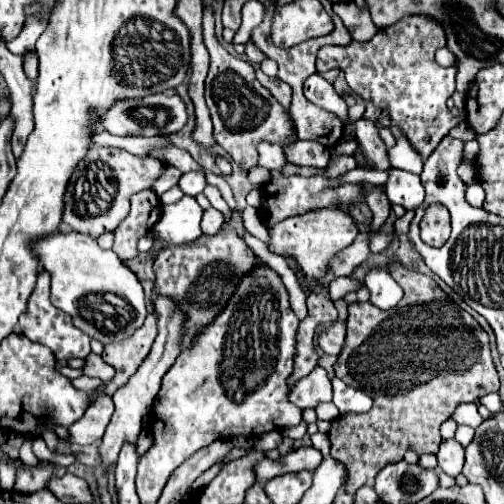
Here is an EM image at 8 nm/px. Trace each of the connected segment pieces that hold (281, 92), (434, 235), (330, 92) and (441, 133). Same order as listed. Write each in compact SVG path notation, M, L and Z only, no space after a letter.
M260 68L256 70L256 78L260 80L260 84L264 86L264 88L268 88L270 90L270 94L284 106L284 110L286 112L290 112L290 100L292 100L292 88L286 84L286 82L280 82L278 78L270 78L270 76L266 76Z
M430 204L420 220L420 238L428 246L444 246L450 238L450 214L442 204Z
M312 74L310 78L306 78L306 82L304 82L304 96L310 102L314 102L316 106L322 106L322 108L334 112L338 118L342 118L342 122L346 124L346 128L344 128L346 134L350 134L354 130L354 126L348 122L346 102L334 90L334 86L330 82L326 82L320 74Z
M422 14L422 26L416 24L412 18L404 18L404 20L388 26L388 28L380 28L376 32L376 36L368 42L352 42L346 48L344 46L324 46L318 52L316 68L318 68L320 74L326 72L326 70L332 70L332 68L344 70L346 72L346 82L352 88L352 92L356 96L364 98L364 100L370 100L374 106L388 108L392 126L400 126L402 132L412 142L412 146L420 152L420 156L428 158L432 154L432 150L438 146L438 142L450 132L450 128L466 120L465 115L460 118L452 118L452 114L448 112L448 106L446 106L446 100L456 90L456 84L454 84L456 68L442 68L442 66L436 64L434 52L442 46L446 46L444 28L432 16Z

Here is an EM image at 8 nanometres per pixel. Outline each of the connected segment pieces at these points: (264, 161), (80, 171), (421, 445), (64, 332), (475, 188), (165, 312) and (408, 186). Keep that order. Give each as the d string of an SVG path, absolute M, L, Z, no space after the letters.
M260 142L258 146L258 164L268 168L268 170L276 170L276 168L282 168L286 164L286 158L284 158L284 150L282 146L278 144L272 144L272 142Z
M90 146L86 156L72 172L72 178L68 180L66 194L64 194L62 222L66 222L72 230L80 234L88 234L92 238L98 238L104 232L114 232L116 226L124 220L124 214L128 214L128 206L130 206L128 198L140 190L152 188L162 168L164 164L150 156L142 158L122 148Z
M394 260L388 268L404 290L404 298L396 308L386 312L378 310L372 302L348 304L348 334L338 362L334 364L336 378L364 390L374 400L372 410L364 414L338 416L332 420L328 430L332 458L344 464L348 472L344 488L350 494L354 494L364 484L372 486L376 474L388 462L402 460L408 448L414 448L418 454L436 454L442 442L440 424L454 414L458 402L474 402L484 394L498 392L500 386L490 354L490 338L484 328L466 310L462 310L458 304L452 304L429 276L406 270L398 260Z
M48 272L38 274L38 282L36 282L36 288L34 288L34 292L30 296L28 310L20 318L20 332L28 340L32 340L32 342L48 346L56 360L86 358L90 354L90 338L88 338L88 334L84 334L80 328L76 328L68 314L64 314L62 310L52 306L52 302L50 302L50 278L48 278Z
M476 182L476 184L470 184L468 188L466 188L466 202L470 204L470 206L474 206L474 208L482 208L482 204L484 204L484 188Z
M160 298L160 302L156 302L156 312L158 312L158 330L160 332L158 332L158 338L156 338L150 354L140 364L136 374L126 382L126 386L122 386L112 396L116 410L114 410L114 416L108 424L104 436L102 436L102 442L98 446L98 454L102 458L102 468L104 468L106 474L108 474L108 468L118 462L118 454L120 454L122 446L126 442L134 444L138 440L138 434L142 430L142 418L152 410L154 398L160 390L160 380L180 354L180 322L184 322L184 314L176 314L176 310L172 310L172 306L168 306L166 298Z
M390 168L390 178L386 182L386 194L392 204L400 204L406 210L414 210L424 200L424 186L418 174Z

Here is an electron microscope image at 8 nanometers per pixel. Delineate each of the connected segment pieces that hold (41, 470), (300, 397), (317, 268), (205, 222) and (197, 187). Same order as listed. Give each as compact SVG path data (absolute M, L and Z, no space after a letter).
M38 462L32 470L16 470L16 482L14 490L20 494L38 492L40 488L46 488L46 480L52 476L54 464L52 462Z
M316 366L308 376L300 378L292 386L288 400L292 404L296 404L300 410L316 408L322 402L330 402L332 400L332 386L330 386L330 380L326 376L326 370Z
M322 208L322 210L310 210L300 216L290 216L268 228L268 234L270 234L268 250L284 258L294 258L306 282L310 282L326 274L330 258L354 242L354 238L358 236L358 228L350 214L336 208Z
M216 208L204 210L204 216L202 216L202 232L206 236L208 234L216 234L222 228L222 222L224 222L224 216Z
M186 172L180 182L178 182L178 188L186 194L186 196L196 196L204 190L206 186L206 180L204 180L204 174L202 172Z

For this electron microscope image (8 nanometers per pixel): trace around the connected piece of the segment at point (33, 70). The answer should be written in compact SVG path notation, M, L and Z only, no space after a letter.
M24 54L22 60L24 60L24 72L26 72L26 76L36 80L36 74L38 74L38 56L36 54Z

